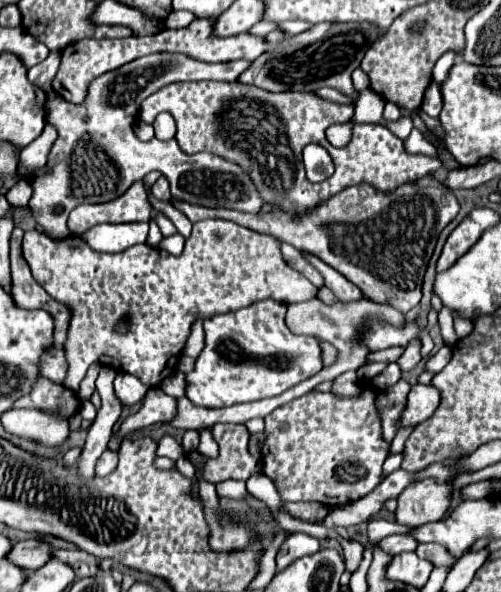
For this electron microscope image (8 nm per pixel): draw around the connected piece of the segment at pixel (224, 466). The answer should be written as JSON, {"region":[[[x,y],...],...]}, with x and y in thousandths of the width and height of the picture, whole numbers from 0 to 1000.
{"region":[[[425,718],[421,731],[437,752],[437,772],[417,775],[405,806],[421,816],[449,809],[493,813],[501,802],[529,799],[517,775],[509,775],[497,758],[497,731],[489,718]]]}

